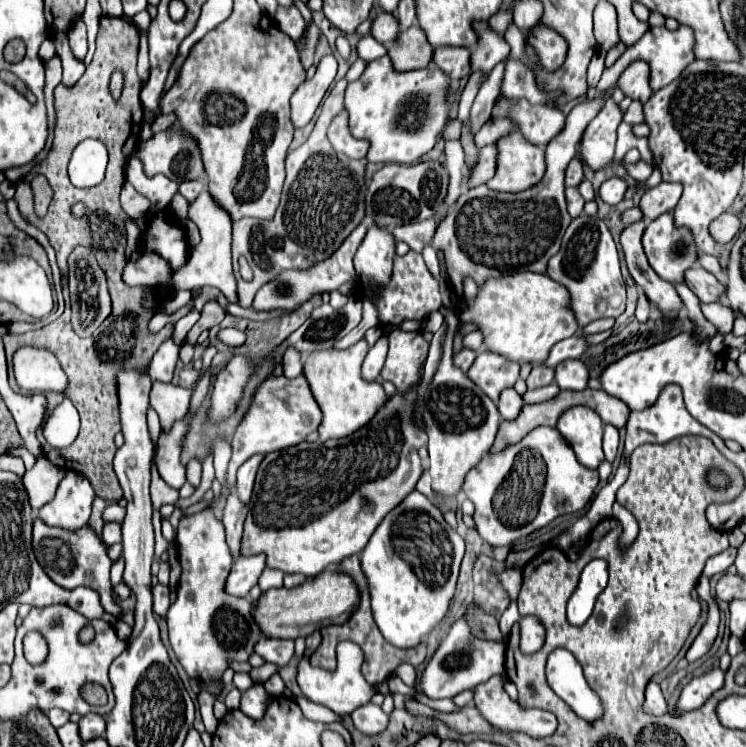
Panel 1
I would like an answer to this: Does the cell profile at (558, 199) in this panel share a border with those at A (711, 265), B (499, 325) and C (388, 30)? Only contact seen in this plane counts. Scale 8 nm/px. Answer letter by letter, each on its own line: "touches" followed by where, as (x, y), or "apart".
A: apart
B: touches (513, 273)
C: apart

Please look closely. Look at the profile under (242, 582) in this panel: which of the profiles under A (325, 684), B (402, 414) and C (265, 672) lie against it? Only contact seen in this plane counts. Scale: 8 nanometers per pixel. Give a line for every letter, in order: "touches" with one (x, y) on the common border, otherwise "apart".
A: apart
B: touches (257, 554)
C: apart

